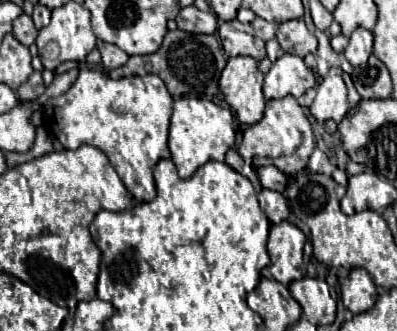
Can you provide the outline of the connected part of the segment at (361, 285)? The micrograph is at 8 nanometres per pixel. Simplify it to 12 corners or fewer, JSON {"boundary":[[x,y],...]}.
{"boundary":[[365,268],[341,280],[341,298],[353,314],[375,306],[377,286]]}

